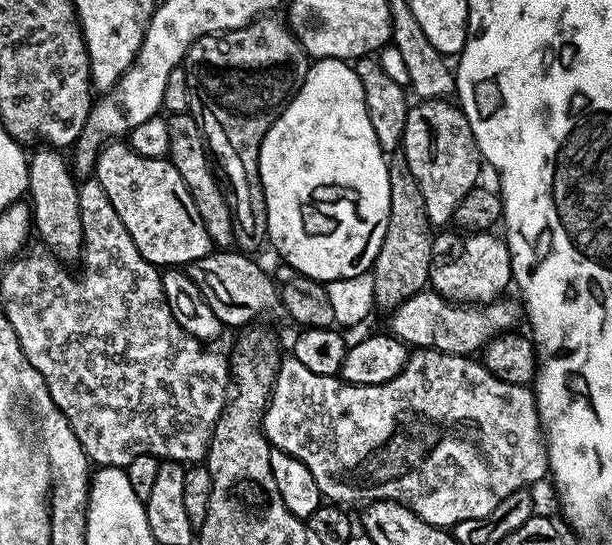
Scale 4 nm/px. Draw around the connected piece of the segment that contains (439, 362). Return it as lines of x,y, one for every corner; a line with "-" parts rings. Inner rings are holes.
418,349
407,358
406,368
400,372
392,381
381,383
380,385
368,385
367,387
358,387
354,383
343,383
341,378
332,375
317,375
312,373
312,369
304,369
304,365
300,365
300,361
296,361
293,355
286,356
286,359
277,364
274,376
274,384
271,389
269,400
266,404
265,414
261,418
262,432
270,443
271,448
276,451
288,453
292,458
298,460
308,467
308,473
312,475
317,489
321,491
323,498
329,502
340,505
340,497
348,495
344,491
352,491
356,489
358,493
366,491
374,491
382,485
388,485
392,481
400,479
400,473
404,471
406,479
408,479
408,469
412,469
416,463
420,461
428,461
430,455
444,443
458,443
468,447
472,453
476,453
476,457
460,457
460,463
464,467
470,467
472,471
478,467
474,467
474,463
484,463
486,467
490,467
492,471
496,471
494,475
498,475
500,483
496,483
494,491
496,497
508,497
510,494
529,488
531,484
538,480
545,480
548,475
548,456
546,454
546,444
544,442
544,428
541,419
538,418
538,404
534,401
534,392
529,386
521,383
509,383
508,381
499,381
492,373
488,373
488,369
483,367
477,358
467,357
465,355
449,355
443,351
432,351
429,349

